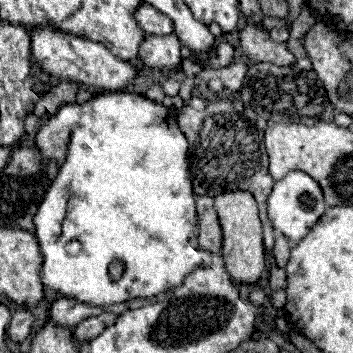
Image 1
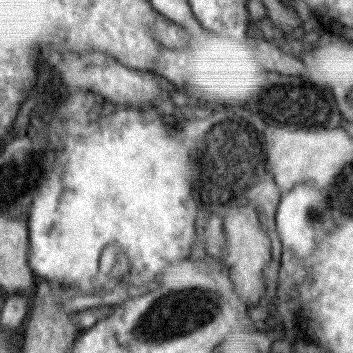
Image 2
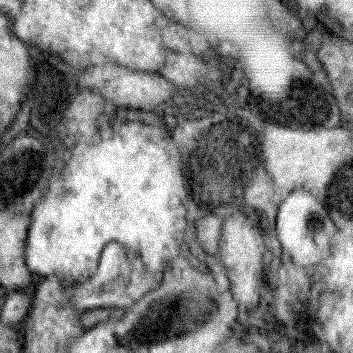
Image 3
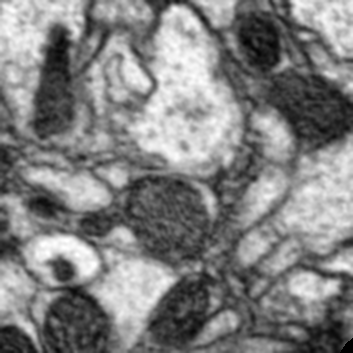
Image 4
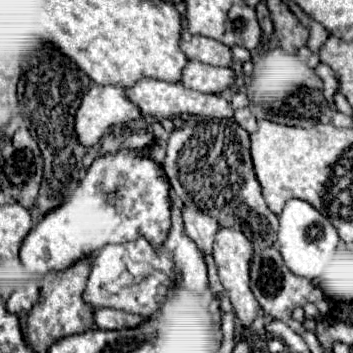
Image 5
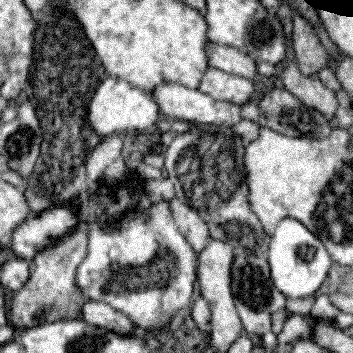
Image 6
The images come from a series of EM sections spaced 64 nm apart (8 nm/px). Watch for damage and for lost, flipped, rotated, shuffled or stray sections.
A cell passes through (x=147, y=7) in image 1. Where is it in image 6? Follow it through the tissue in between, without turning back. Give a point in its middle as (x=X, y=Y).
(x=228, y=60)

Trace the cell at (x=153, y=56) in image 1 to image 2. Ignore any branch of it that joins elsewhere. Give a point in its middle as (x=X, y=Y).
(x=177, y=66)

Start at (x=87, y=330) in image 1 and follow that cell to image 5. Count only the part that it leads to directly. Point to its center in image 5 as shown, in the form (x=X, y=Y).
(x=105, y=319)

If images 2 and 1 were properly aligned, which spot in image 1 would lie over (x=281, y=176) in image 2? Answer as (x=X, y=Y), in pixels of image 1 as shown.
(x=273, y=167)

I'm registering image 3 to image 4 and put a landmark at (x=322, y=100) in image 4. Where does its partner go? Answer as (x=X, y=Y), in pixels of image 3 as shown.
(x=38, y=89)

